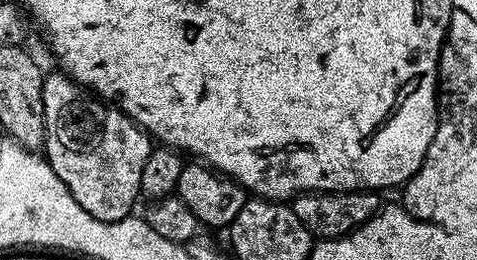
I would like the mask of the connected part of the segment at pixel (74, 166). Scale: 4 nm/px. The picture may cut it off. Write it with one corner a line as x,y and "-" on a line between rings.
54,72
44,76
41,91
47,136
43,141
45,160
93,219
120,221
132,216
131,208
141,197
141,171
153,148
151,134
118,104
100,99
66,73

